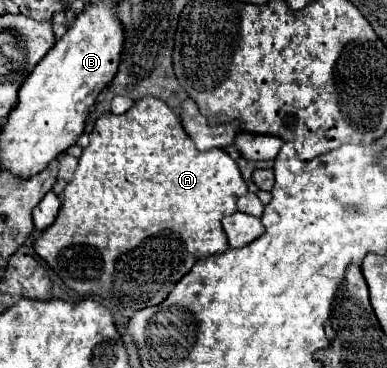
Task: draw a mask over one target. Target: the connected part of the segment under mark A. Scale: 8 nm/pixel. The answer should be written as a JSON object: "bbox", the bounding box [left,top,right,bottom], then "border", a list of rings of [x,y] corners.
{"bbox":[33,96,247,312],"border":[[[147,96],[147,98],[139,100],[139,102],[135,102],[131,106],[131,110],[121,114],[121,116],[103,114],[95,122],[95,128],[89,134],[89,140],[91,142],[83,150],[83,156],[79,158],[79,166],[77,166],[71,182],[67,184],[67,188],[63,192],[59,216],[55,218],[55,222],[49,228],[45,228],[41,232],[39,238],[35,238],[33,248],[55,270],[55,274],[65,282],[65,286],[75,290],[81,296],[99,298],[99,302],[103,302],[103,306],[107,306],[111,310],[119,310],[119,312],[135,312],[135,310],[143,310],[147,306],[157,306],[169,296],[171,288],[193,268],[193,264],[199,258],[207,258],[207,256],[225,252],[229,248],[227,236],[225,236],[225,232],[221,228],[221,220],[225,216],[237,212],[237,200],[243,194],[247,194],[247,184],[245,184],[245,180],[243,180],[243,176],[239,172],[237,162],[225,150],[215,148],[215,150],[199,152],[195,148],[195,144],[191,142],[191,138],[185,134],[179,116],[165,102],[161,102],[161,100],[157,100],[153,96]]]}

